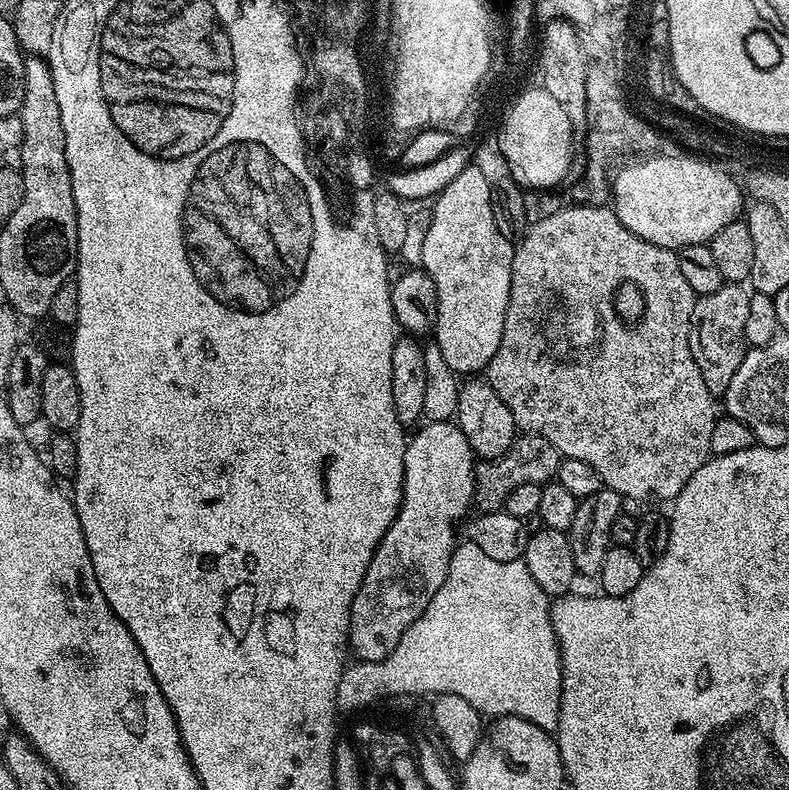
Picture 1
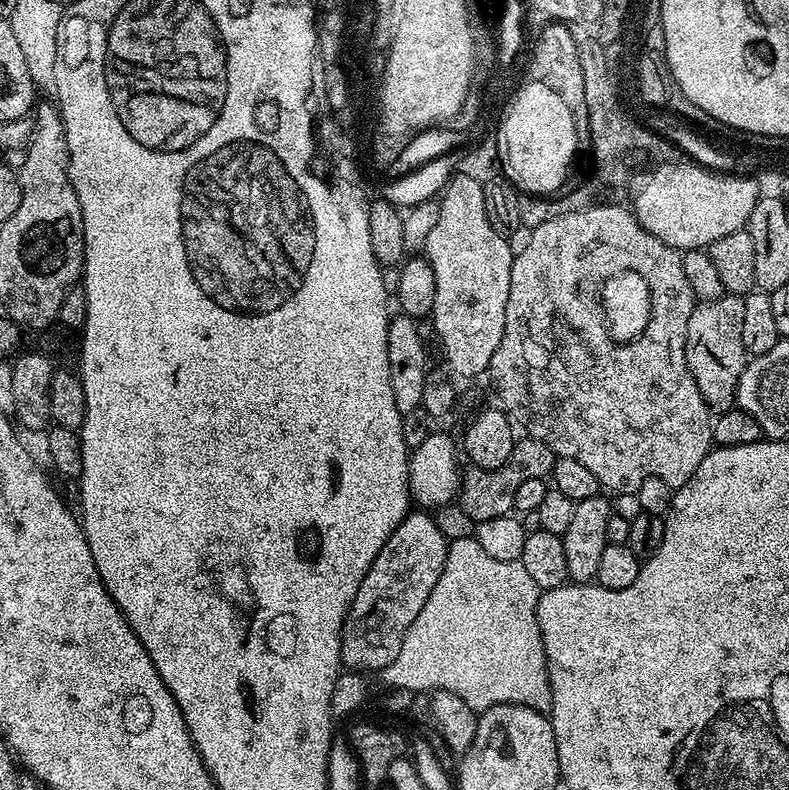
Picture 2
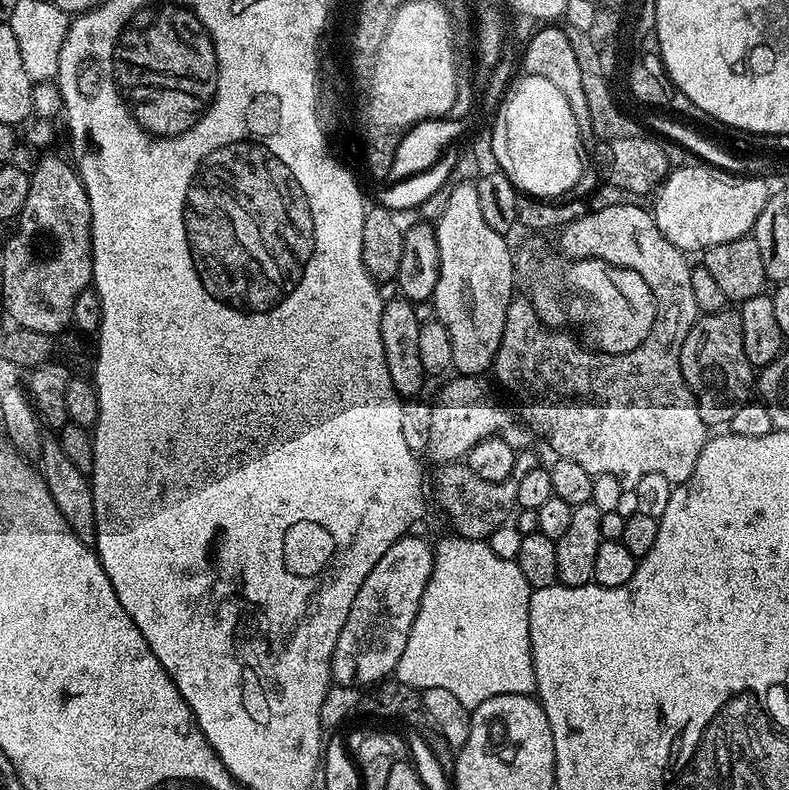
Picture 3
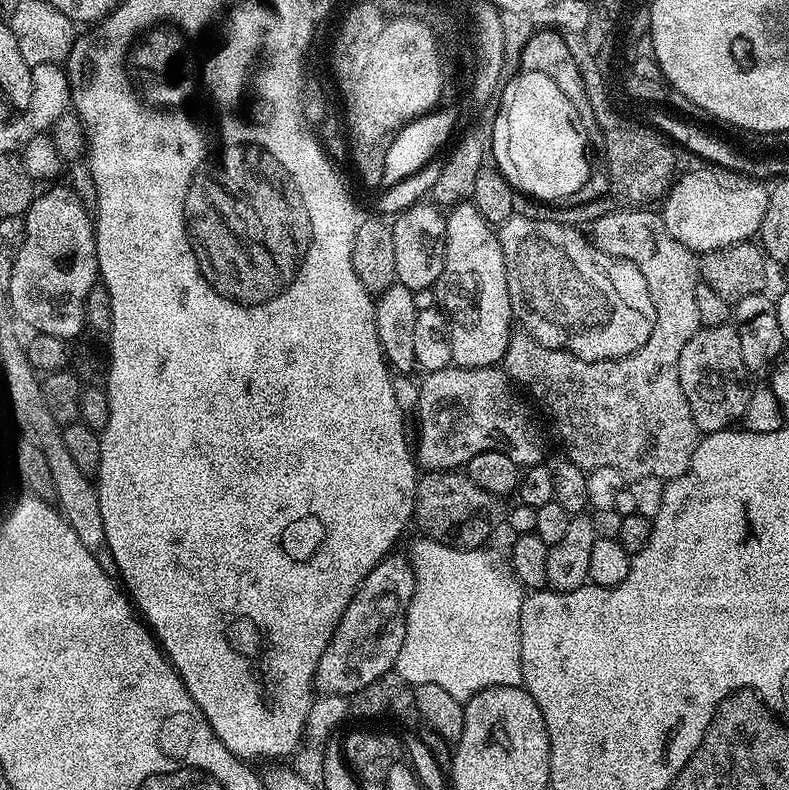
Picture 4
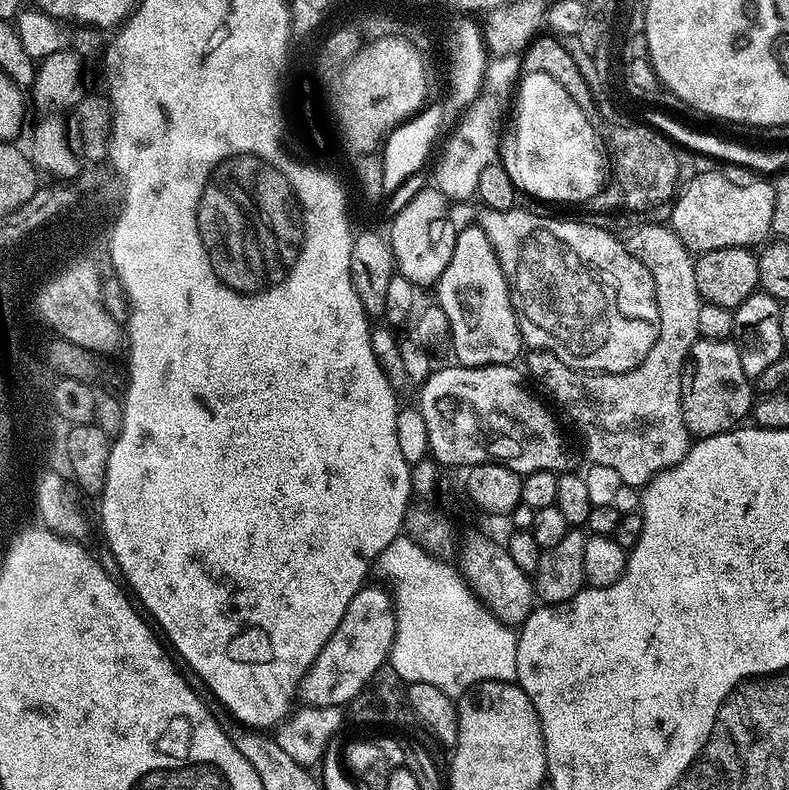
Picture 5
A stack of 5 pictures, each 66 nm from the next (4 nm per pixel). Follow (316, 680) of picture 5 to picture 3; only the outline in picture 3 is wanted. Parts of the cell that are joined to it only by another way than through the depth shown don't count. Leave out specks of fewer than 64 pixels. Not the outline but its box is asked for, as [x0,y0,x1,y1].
[332,535,434,690]

